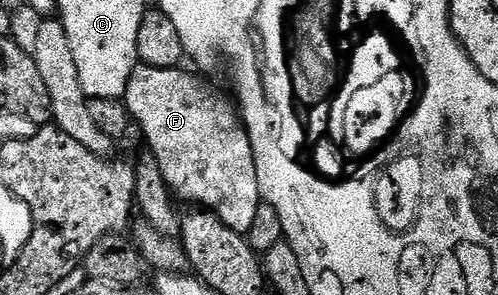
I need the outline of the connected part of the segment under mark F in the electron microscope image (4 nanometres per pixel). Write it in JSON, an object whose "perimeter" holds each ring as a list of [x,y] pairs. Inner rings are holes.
{"perimeter":[[[142,65],[135,69],[134,74],[130,77],[130,82],[126,87],[126,96],[124,102],[126,109],[132,118],[135,126],[139,125],[142,128],[142,133],[146,136],[149,152],[154,154],[156,163],[160,163],[160,171],[164,175],[164,179],[168,183],[171,194],[179,202],[191,201],[191,206],[201,207],[203,210],[215,213],[220,220],[228,227],[232,227],[232,231],[246,235],[249,234],[249,229],[253,227],[258,221],[258,208],[263,208],[264,202],[262,200],[262,192],[258,186],[258,176],[256,175],[256,159],[252,151],[252,143],[250,142],[250,134],[247,132],[245,124],[236,112],[235,106],[230,105],[217,93],[214,89],[209,89],[204,82],[198,77],[193,77],[190,73],[185,73],[185,68],[179,67],[176,69],[157,69],[151,65]]]}

